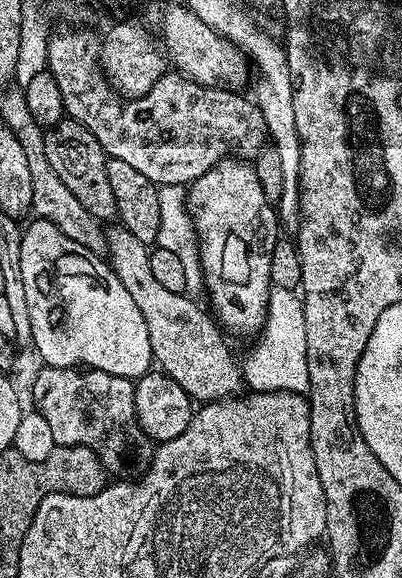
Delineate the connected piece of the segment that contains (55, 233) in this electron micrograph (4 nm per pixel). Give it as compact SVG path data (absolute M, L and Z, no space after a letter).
M36 218L34 222L22 228L19 262L21 281L25 281L25 301L29 305L33 351L49 367L77 367L113 373L132 381L140 379L153 367L149 329L145 329L141 309L137 309L133 297L129 297L125 285L121 285L110 262L104 256L85 249L85 245L77 245L73 237L65 237L65 233L47 219Z

